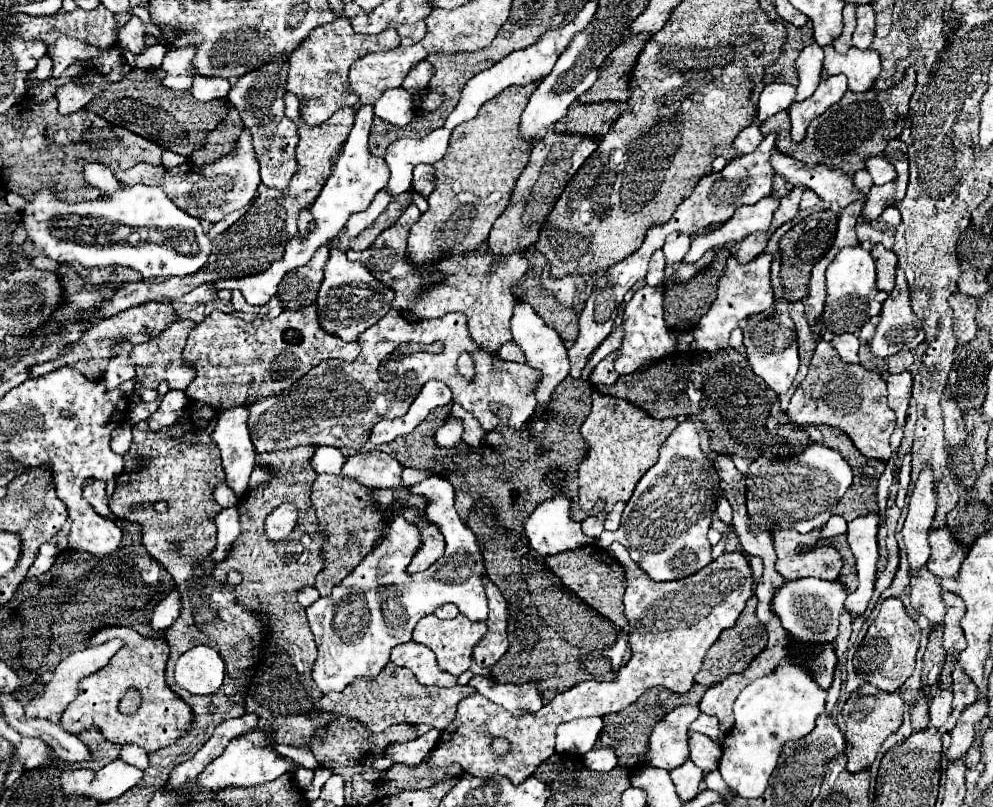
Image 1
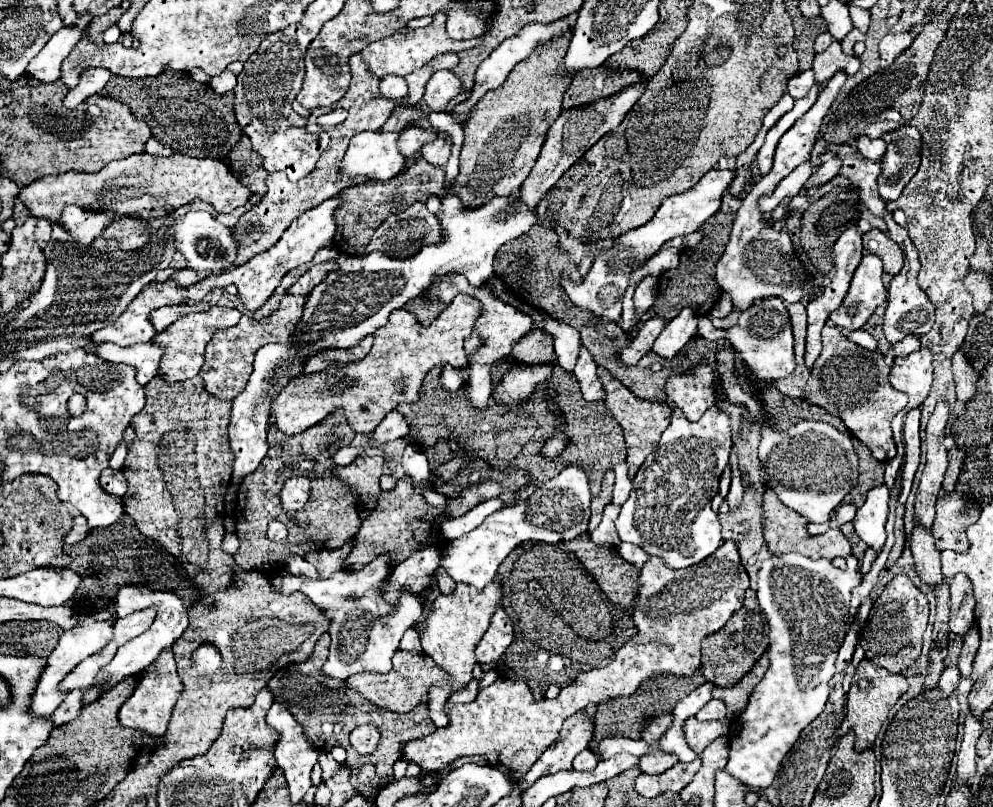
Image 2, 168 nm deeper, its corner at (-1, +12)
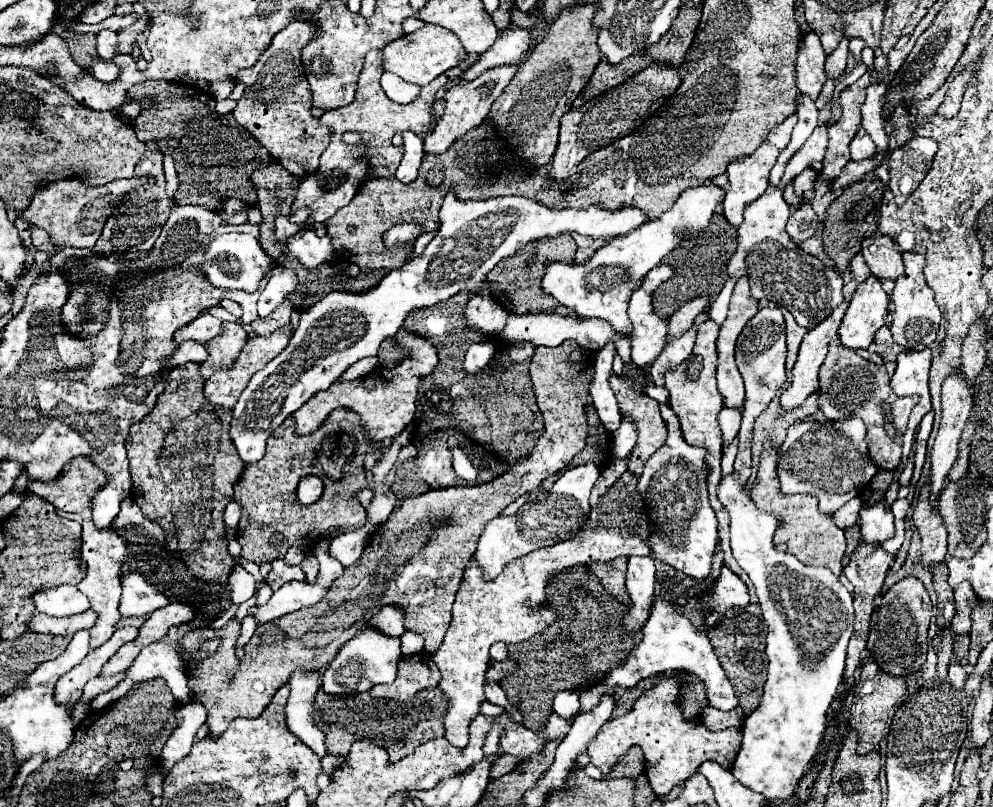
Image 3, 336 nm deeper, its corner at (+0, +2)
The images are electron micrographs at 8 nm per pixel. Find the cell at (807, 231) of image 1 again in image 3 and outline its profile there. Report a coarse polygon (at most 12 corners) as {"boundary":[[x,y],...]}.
{"boundary":[[886,185],[846,187],[828,207],[824,251],[840,273],[878,231]]}

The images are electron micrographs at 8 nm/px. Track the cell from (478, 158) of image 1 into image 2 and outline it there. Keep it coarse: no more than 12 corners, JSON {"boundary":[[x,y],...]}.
{"boundary":[[571,31],[517,63],[463,123],[469,209],[527,179],[569,79]]}

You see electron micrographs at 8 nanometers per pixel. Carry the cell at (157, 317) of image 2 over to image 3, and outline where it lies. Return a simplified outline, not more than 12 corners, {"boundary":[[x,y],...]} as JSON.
{"boundary":[[202,313],[174,341],[192,339],[206,345],[220,335],[222,321]]}

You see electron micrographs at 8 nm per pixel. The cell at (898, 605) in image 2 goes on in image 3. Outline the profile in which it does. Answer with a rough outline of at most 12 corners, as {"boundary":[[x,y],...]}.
{"boundary":[[904,577],[872,611],[866,649],[882,671],[920,671],[932,601]]}

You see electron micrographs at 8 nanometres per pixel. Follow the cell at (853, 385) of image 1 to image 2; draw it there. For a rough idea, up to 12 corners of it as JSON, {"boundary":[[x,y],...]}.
{"boundary":[[825,325],[803,397],[875,459],[895,457],[907,395],[881,353]]}

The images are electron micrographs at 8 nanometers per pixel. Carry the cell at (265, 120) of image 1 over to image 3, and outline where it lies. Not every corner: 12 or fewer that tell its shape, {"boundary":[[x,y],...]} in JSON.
{"boundary":[[310,21],[280,31],[232,113],[296,177],[318,169],[332,129],[310,113],[298,61]]}

